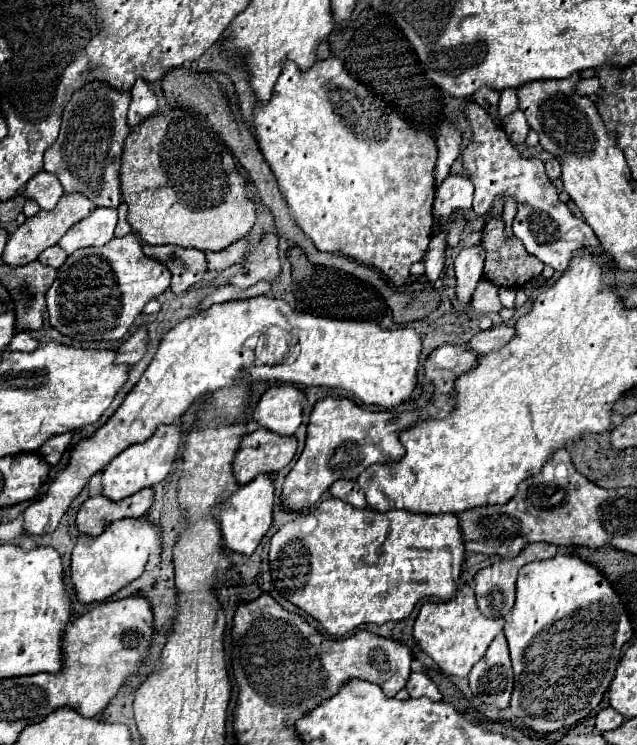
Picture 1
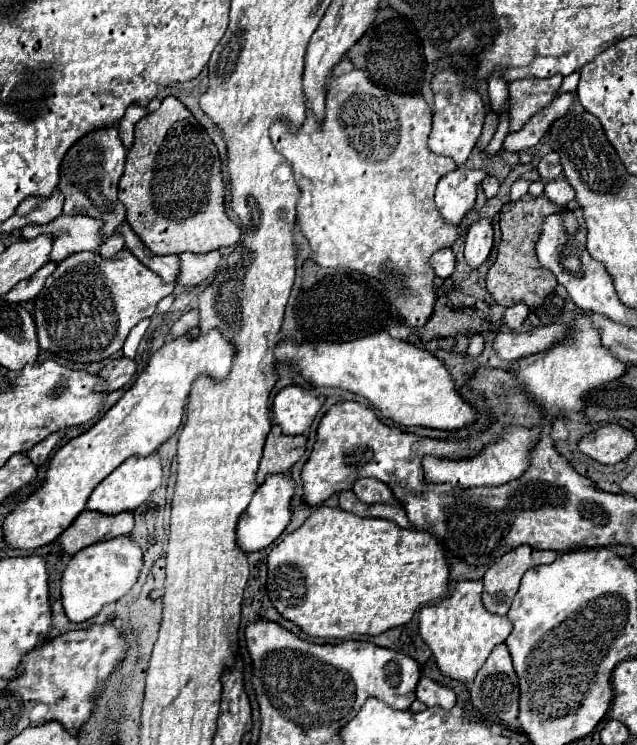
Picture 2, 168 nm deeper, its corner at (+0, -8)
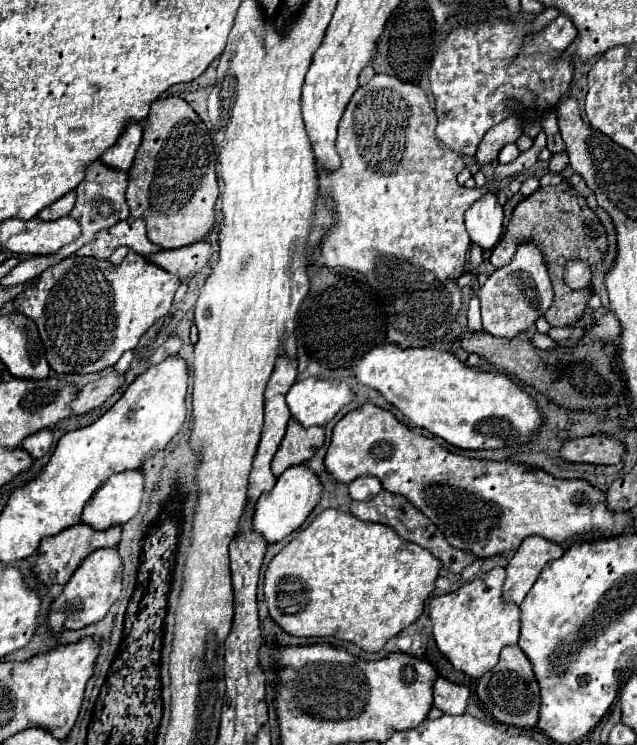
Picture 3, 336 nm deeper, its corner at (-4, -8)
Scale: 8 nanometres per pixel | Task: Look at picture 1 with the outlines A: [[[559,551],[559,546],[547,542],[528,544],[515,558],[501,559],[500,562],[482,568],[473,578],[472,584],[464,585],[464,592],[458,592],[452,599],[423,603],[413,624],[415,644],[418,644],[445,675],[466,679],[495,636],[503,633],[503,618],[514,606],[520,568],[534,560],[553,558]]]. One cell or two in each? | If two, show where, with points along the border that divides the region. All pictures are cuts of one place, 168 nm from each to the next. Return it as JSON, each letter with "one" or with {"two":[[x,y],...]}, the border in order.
{"A":{"two":[[472,584],[477,608],[485,616],[496,616],[502,619]]}}

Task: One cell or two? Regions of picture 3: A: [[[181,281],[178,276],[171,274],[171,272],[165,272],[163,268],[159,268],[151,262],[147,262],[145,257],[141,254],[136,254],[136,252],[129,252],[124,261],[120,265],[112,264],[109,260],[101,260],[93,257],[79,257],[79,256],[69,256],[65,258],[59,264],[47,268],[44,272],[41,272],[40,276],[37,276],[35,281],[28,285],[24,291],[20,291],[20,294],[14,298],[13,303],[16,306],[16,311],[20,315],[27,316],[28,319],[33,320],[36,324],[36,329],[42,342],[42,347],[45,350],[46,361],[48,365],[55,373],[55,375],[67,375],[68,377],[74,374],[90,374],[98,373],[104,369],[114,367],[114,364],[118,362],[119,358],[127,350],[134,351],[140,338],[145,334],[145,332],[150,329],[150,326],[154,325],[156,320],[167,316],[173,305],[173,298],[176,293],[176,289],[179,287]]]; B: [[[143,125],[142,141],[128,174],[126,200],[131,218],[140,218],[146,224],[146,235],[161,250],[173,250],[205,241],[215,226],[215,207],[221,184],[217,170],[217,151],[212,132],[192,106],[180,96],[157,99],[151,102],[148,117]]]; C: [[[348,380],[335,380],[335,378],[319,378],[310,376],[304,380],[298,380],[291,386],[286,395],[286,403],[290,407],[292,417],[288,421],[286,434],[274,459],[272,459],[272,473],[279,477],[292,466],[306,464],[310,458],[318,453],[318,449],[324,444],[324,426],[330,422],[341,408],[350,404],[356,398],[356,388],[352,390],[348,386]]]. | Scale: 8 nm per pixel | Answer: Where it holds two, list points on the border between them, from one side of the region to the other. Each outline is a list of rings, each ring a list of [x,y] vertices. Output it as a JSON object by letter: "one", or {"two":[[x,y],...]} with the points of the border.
{"A":"one","B":"one","C":{"two":[[292,417],[306,428],[314,425],[321,425],[323,427]]}}

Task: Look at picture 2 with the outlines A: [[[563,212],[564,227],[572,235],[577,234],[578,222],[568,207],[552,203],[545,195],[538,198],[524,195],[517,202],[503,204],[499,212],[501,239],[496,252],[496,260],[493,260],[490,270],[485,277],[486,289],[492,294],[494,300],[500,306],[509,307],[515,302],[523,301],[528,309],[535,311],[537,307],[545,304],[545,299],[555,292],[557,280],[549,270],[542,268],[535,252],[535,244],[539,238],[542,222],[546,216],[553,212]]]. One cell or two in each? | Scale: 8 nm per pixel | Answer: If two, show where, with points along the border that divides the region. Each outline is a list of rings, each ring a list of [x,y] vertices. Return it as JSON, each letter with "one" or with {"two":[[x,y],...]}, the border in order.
{"A":"one"}

